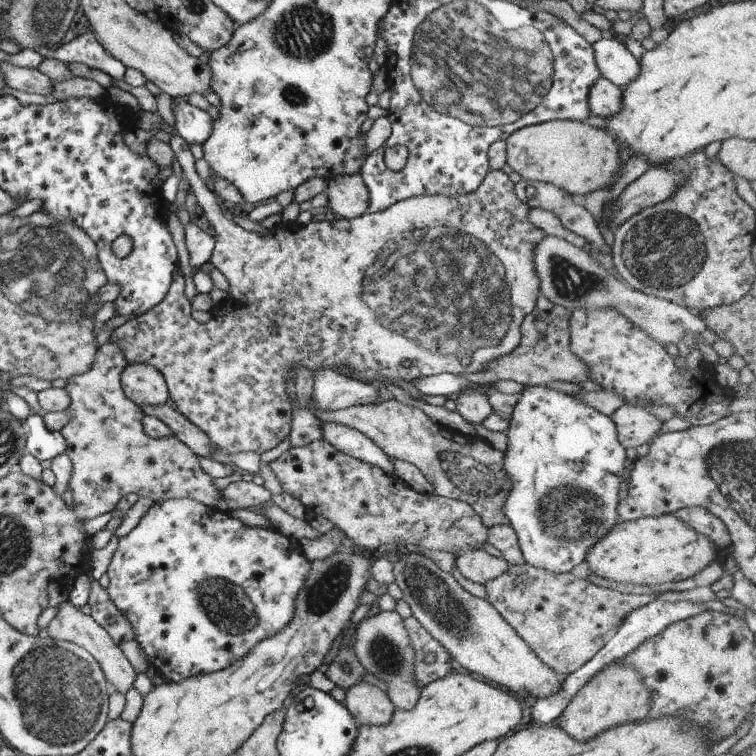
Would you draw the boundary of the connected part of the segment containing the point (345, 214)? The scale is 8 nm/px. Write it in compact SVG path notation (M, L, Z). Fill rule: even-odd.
M360 173L352 176L335 176L326 188L331 216L353 219L366 213L370 197Z

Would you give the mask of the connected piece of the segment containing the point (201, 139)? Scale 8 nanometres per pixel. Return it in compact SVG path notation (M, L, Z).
M174 98L175 106L172 112L175 118L175 128L191 146L194 144L204 144L208 136L212 134L212 118L210 114L191 105L187 98Z

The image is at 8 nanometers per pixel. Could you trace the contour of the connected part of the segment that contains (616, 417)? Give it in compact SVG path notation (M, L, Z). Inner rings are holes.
M626 403L611 414L610 420L616 425L618 440L625 449L638 448L650 442L660 432L663 424L647 408Z

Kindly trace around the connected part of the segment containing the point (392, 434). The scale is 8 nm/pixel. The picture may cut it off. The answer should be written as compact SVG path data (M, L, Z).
M312 397L307 407L321 422L334 422L356 429L373 440L390 458L414 464L432 484L437 495L470 503L486 528L510 525L504 516L504 500L508 500L510 492L510 480L504 472L505 452L495 449L485 439L447 430L432 422L420 408L395 399L328 411L316 408Z

